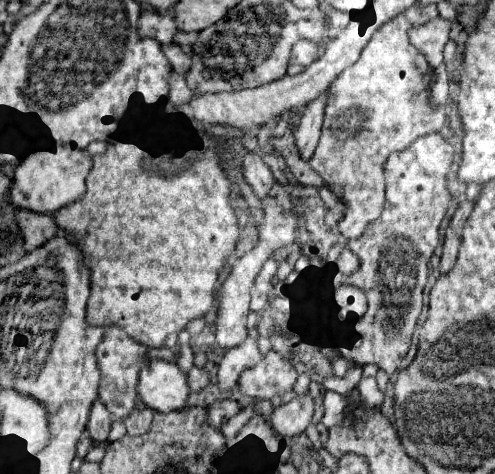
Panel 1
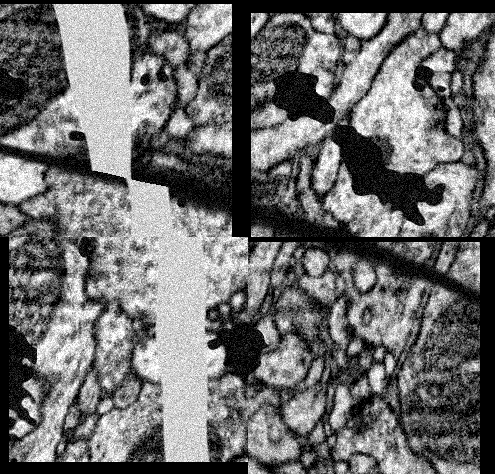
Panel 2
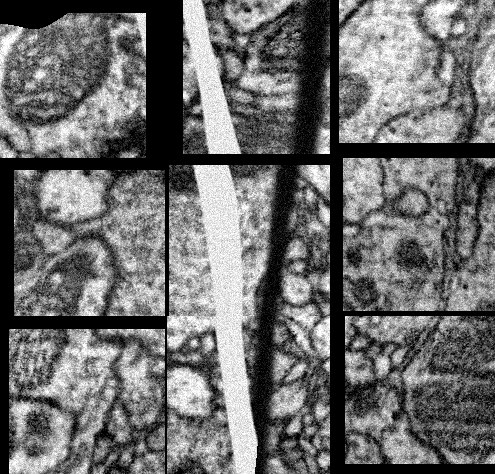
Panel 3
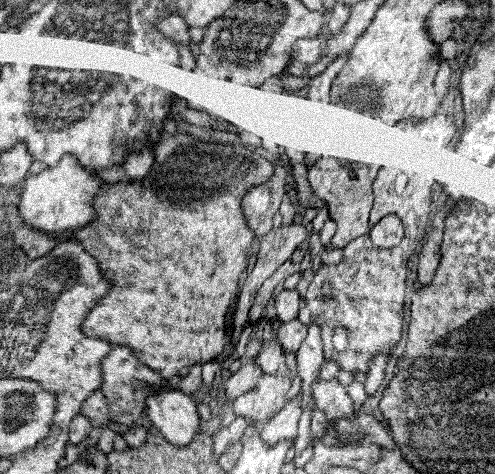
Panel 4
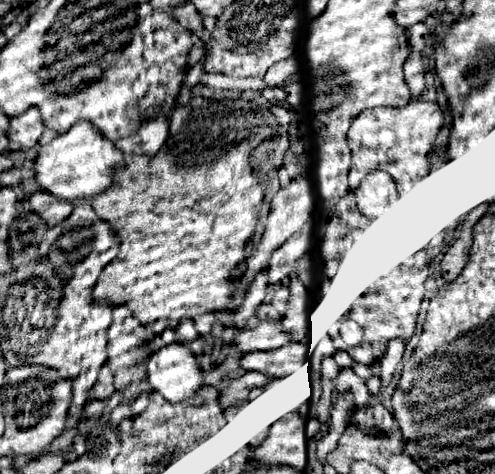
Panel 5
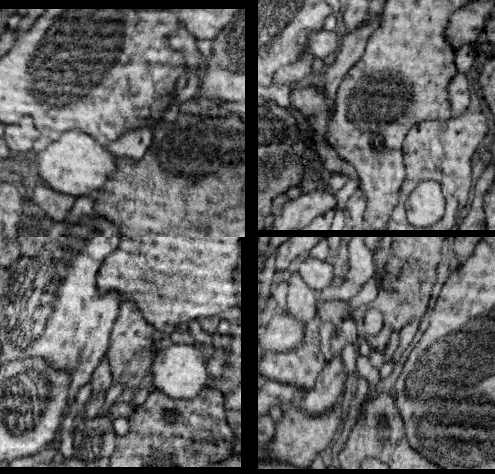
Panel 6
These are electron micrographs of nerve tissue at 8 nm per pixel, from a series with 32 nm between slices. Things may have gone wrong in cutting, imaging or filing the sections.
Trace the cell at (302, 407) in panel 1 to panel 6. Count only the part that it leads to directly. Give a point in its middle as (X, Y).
(335, 379)

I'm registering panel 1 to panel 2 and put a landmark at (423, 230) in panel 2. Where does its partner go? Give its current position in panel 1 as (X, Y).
(407, 203)

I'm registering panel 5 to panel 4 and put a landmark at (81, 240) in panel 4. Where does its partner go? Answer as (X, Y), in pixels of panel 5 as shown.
(92, 209)

